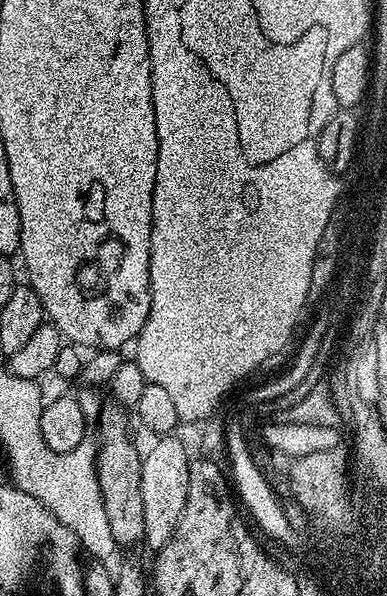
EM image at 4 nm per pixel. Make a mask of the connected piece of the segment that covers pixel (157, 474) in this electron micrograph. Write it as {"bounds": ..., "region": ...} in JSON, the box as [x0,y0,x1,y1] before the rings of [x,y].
{"bounds":[142,436,190,552],"region":[[[160,436],[142,458],[143,506],[146,508],[144,542],[152,552],[162,549],[174,536],[186,508],[186,488],[190,488],[190,451],[179,436]]]}

